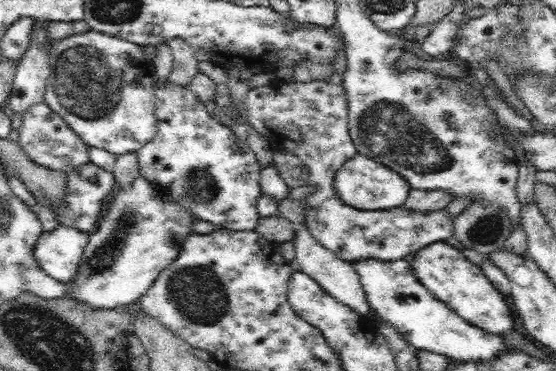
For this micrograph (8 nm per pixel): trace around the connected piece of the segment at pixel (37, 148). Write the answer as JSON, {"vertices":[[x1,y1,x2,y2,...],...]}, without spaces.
{"vertices":[[45,100,29,106,22,113,23,121,18,130,18,142,31,161,55,171,71,171,90,163,89,145,69,124,55,113]]}

